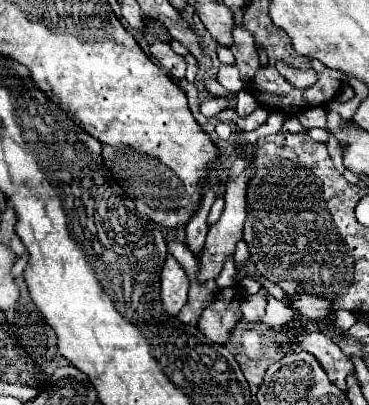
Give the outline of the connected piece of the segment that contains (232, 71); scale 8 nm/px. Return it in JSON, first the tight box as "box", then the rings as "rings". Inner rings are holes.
{"box":[218,65,244,93],"rings":[[[220,65],[218,83],[232,93],[238,93],[244,87],[244,83],[240,81],[240,75],[238,75],[238,67],[230,67],[230,65]]]}

